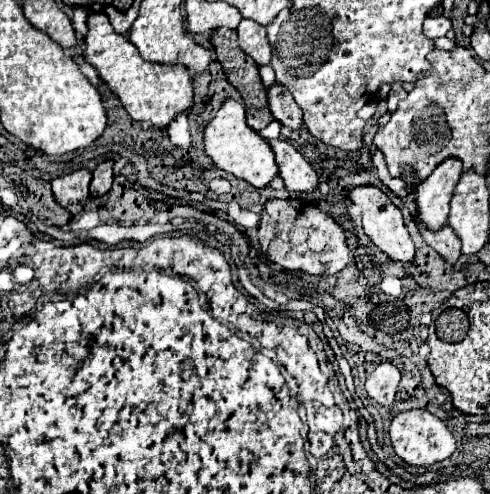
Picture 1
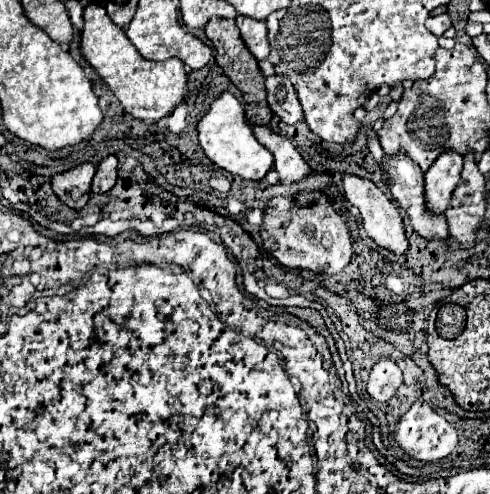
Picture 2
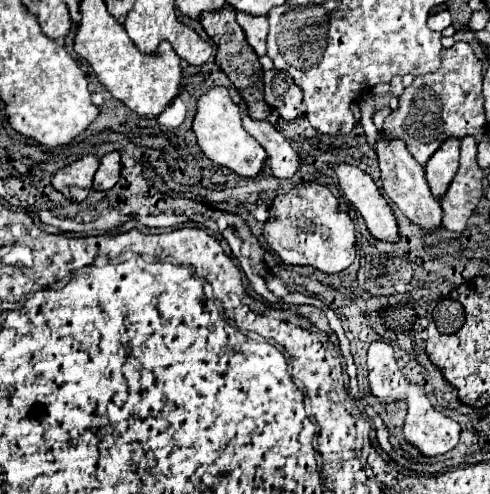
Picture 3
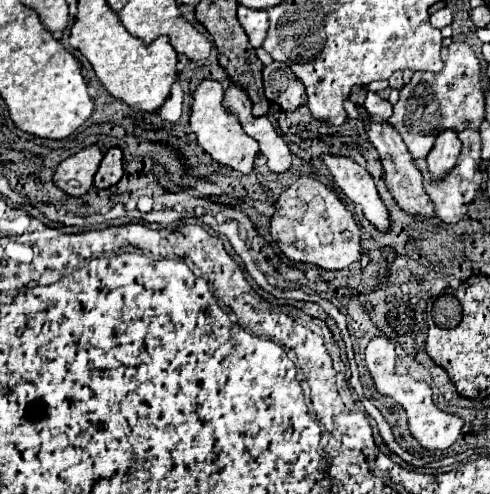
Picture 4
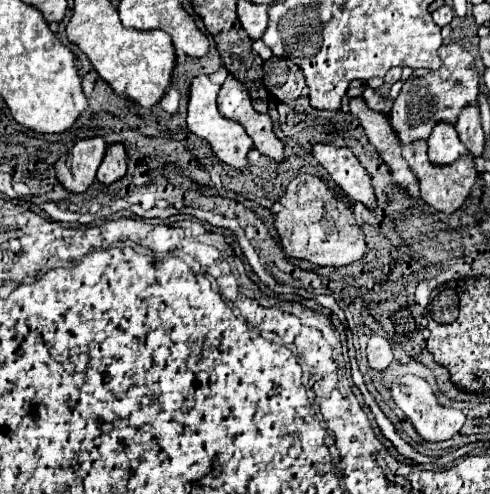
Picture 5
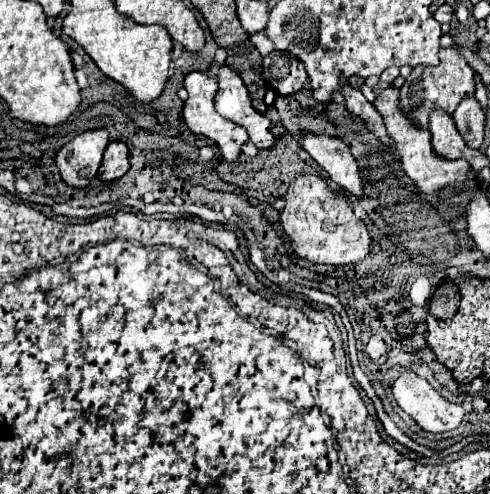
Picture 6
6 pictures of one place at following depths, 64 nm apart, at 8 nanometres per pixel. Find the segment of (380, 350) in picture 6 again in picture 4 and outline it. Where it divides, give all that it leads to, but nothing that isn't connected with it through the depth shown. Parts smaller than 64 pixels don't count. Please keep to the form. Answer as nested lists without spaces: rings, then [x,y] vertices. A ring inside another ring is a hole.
[[[378,336],[378,338],[372,338],[366,346],[366,366],[374,378],[374,384],[380,394],[390,396],[394,398],[404,410],[406,410],[406,416],[408,416],[408,428],[410,428],[410,434],[428,450],[446,450],[450,444],[456,442],[462,426],[464,426],[464,420],[456,414],[450,414],[450,412],[444,412],[444,410],[438,410],[432,402],[432,390],[426,382],[422,380],[414,380],[410,376],[398,376],[394,374],[394,362],[396,362],[396,354],[394,354],[394,344],[384,338],[384,336]]]

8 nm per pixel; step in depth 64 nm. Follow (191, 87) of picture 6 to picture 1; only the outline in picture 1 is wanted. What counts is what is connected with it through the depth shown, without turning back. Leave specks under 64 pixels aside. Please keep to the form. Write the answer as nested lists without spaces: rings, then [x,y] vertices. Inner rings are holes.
[[[226,98],[222,102],[222,106],[218,108],[216,116],[206,124],[204,150],[218,168],[234,174],[236,178],[248,180],[256,188],[270,184],[270,180],[278,174],[278,166],[276,166],[270,144],[264,138],[260,138],[258,132],[248,128],[246,116],[244,116],[244,106],[232,98]]]

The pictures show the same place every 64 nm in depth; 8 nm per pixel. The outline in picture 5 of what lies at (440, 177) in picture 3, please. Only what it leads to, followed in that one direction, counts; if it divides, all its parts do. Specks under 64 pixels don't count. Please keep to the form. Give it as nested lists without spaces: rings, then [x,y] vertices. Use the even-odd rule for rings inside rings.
[[[436,124],[428,138],[428,156],[434,164],[452,164],[460,156],[468,156],[468,148],[464,148],[452,124]]]

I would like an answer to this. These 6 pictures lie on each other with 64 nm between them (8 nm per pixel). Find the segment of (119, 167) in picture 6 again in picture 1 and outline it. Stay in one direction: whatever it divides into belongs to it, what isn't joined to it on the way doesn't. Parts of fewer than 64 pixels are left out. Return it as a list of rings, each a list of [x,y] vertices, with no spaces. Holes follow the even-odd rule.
[[[104,160],[98,164],[98,168],[92,172],[92,184],[90,184],[90,194],[92,196],[102,196],[110,192],[112,182],[114,182],[114,160]]]

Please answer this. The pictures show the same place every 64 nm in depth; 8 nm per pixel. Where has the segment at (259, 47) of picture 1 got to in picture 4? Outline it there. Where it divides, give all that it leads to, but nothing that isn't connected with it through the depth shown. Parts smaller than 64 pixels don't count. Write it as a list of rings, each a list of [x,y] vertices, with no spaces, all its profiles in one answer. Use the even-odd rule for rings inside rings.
[[[242,4],[238,6],[238,20],[242,28],[246,30],[250,44],[254,48],[262,46],[266,30],[268,30],[268,14],[266,10],[254,10],[254,8],[244,8]]]

